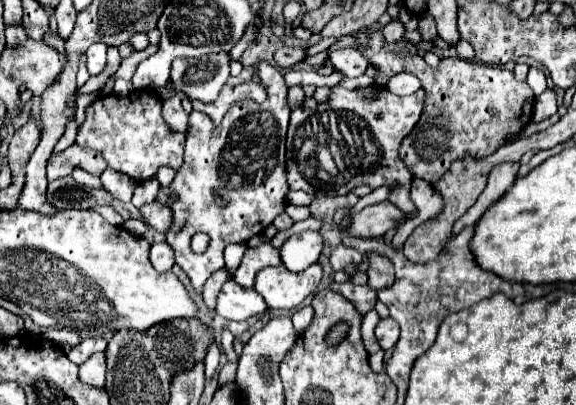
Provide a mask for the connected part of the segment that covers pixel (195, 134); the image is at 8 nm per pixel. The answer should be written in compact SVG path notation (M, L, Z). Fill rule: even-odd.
M259 60L255 68L259 84L267 92L265 102L249 98L235 102L219 126L215 126L205 112L193 110L189 114L185 162L177 170L173 184L161 188L157 194L157 200L173 210L173 226L167 232L167 244L173 246L175 262L187 272L197 292L201 292L205 280L223 266L223 250L227 244L247 242L251 236L265 230L285 208L289 190L285 178L285 134L291 114L285 106L287 86L281 70L267 60ZM169 192L177 194L177 200L169 198ZM213 192L227 194L229 204L217 206ZM195 232L205 232L211 238L203 254L191 252L189 242Z

